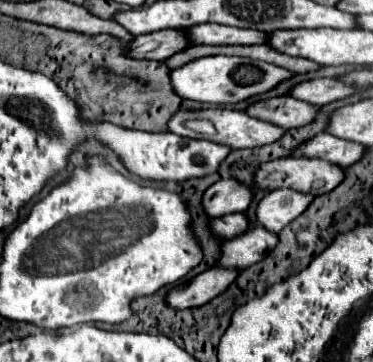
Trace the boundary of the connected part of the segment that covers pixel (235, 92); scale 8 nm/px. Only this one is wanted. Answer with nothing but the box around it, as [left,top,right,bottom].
[169,56,293,104]

